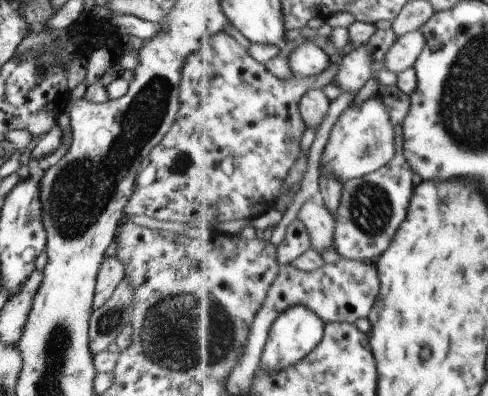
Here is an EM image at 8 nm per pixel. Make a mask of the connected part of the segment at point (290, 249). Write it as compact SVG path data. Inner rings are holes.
M297 218L288 228L285 239L279 245L279 261L282 265L293 265L300 256L312 249L312 234L308 225Z

